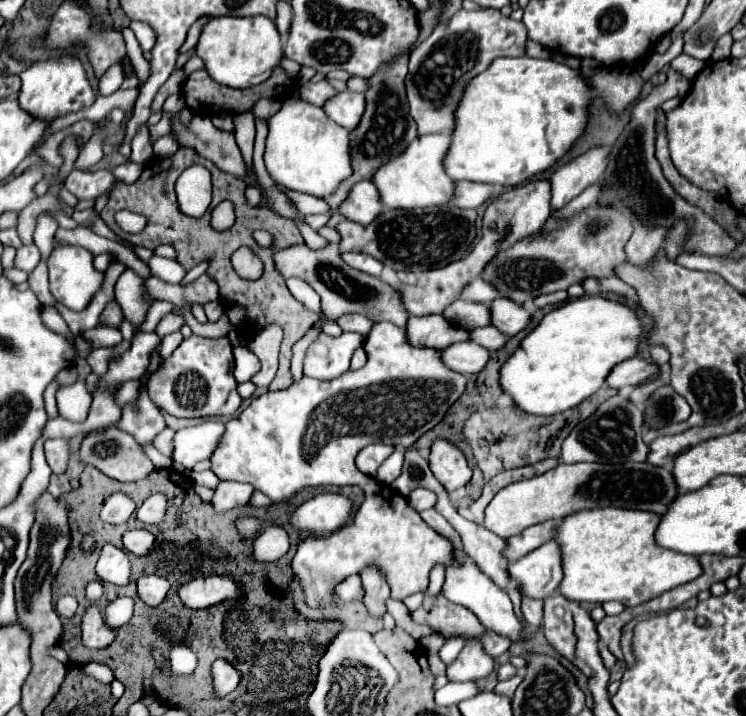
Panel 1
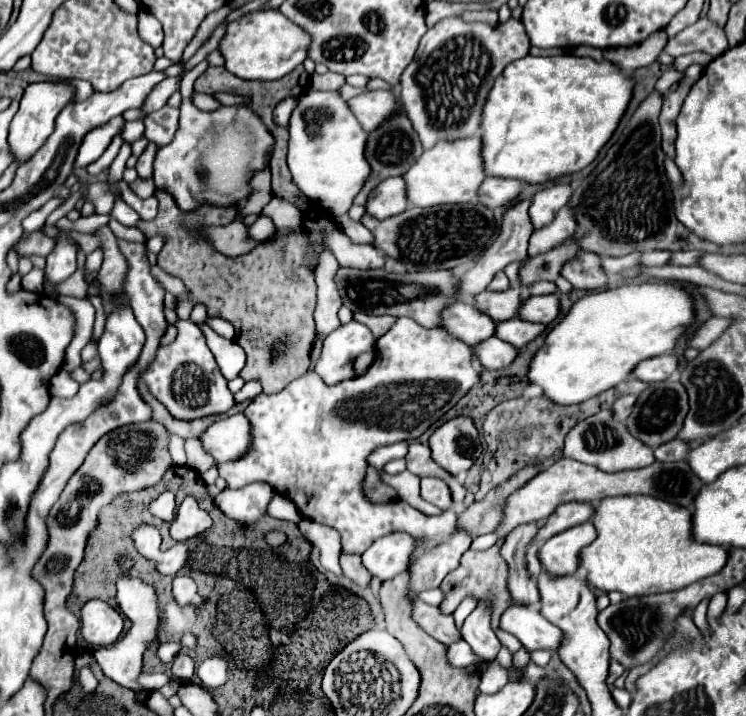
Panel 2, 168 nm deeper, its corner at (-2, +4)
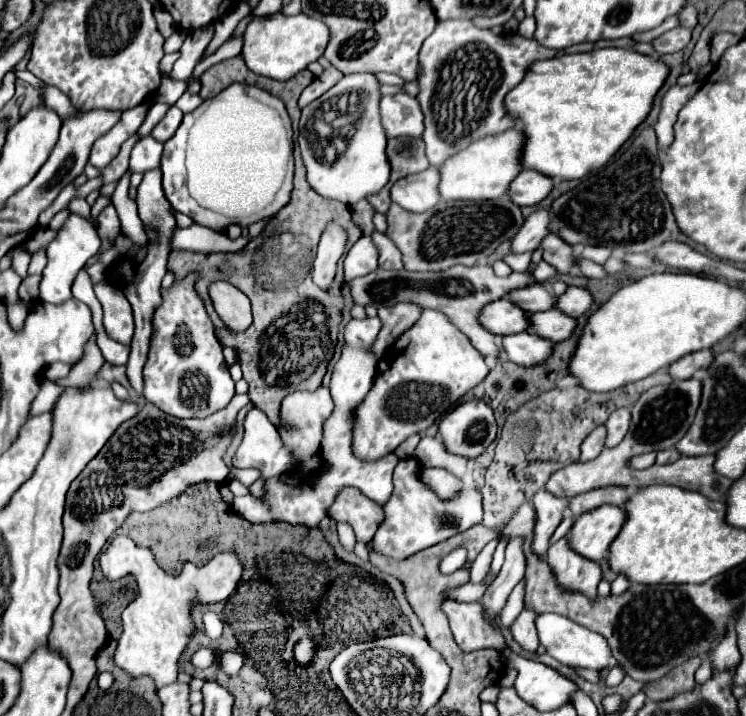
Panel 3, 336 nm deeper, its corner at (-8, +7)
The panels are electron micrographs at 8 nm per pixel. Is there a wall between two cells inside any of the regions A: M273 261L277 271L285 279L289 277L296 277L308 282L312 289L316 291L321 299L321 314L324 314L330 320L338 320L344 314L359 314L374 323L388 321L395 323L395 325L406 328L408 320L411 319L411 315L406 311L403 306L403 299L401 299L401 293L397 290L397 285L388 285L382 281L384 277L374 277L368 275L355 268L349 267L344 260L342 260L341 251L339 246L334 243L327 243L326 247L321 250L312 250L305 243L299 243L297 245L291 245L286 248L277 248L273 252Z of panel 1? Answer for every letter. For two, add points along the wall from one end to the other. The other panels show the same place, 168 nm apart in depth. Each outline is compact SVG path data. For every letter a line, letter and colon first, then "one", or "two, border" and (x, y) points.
A: one

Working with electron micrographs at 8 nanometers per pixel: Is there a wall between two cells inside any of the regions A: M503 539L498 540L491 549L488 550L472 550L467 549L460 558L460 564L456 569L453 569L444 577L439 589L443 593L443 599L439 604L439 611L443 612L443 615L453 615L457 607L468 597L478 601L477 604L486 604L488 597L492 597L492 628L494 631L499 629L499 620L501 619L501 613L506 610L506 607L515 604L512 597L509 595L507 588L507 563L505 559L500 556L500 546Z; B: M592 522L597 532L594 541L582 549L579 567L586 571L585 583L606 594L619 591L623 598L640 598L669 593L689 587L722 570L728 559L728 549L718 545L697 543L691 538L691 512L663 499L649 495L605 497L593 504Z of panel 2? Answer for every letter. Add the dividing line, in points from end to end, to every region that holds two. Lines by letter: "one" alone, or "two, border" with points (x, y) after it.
A: one
B: one

